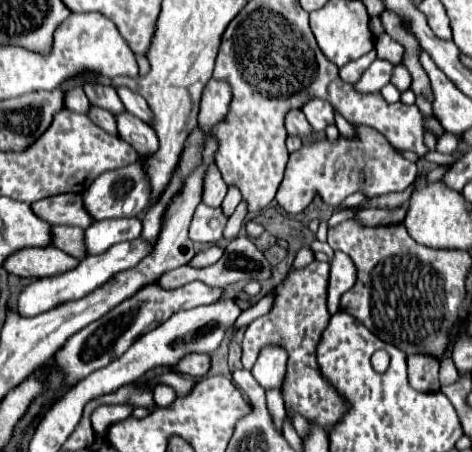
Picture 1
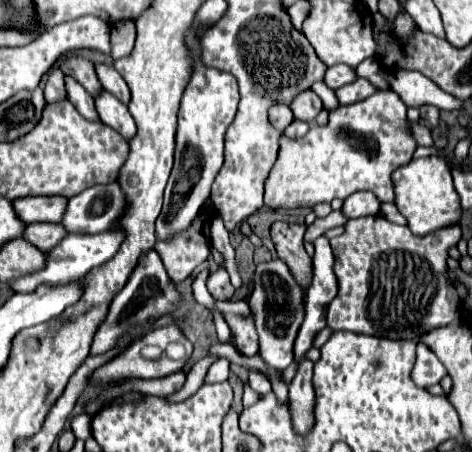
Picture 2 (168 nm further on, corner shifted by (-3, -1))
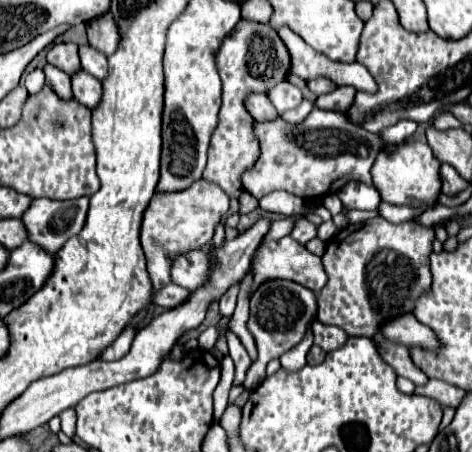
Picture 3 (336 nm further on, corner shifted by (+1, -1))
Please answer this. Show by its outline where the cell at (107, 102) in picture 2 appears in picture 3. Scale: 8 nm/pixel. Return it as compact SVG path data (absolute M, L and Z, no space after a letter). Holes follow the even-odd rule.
M77 70L71 76L71 88L73 96L77 96L77 102L85 104L87 108L95 108L101 100L101 82L95 76L89 76L85 70Z

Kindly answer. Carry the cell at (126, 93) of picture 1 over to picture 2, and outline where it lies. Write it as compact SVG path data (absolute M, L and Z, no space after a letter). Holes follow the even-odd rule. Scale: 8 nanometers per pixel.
M97 64L95 66L99 82L103 84L103 88L107 92L111 92L113 96L117 96L123 104L129 102L129 88L125 84L125 80L119 76L119 72L111 66L111 64Z

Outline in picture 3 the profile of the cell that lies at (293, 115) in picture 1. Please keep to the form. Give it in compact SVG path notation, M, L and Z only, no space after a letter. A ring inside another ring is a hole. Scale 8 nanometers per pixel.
M251 92L245 98L245 108L259 122L267 122L267 120L273 120L277 116L277 110L269 102L269 98L265 94L259 94L259 92Z

